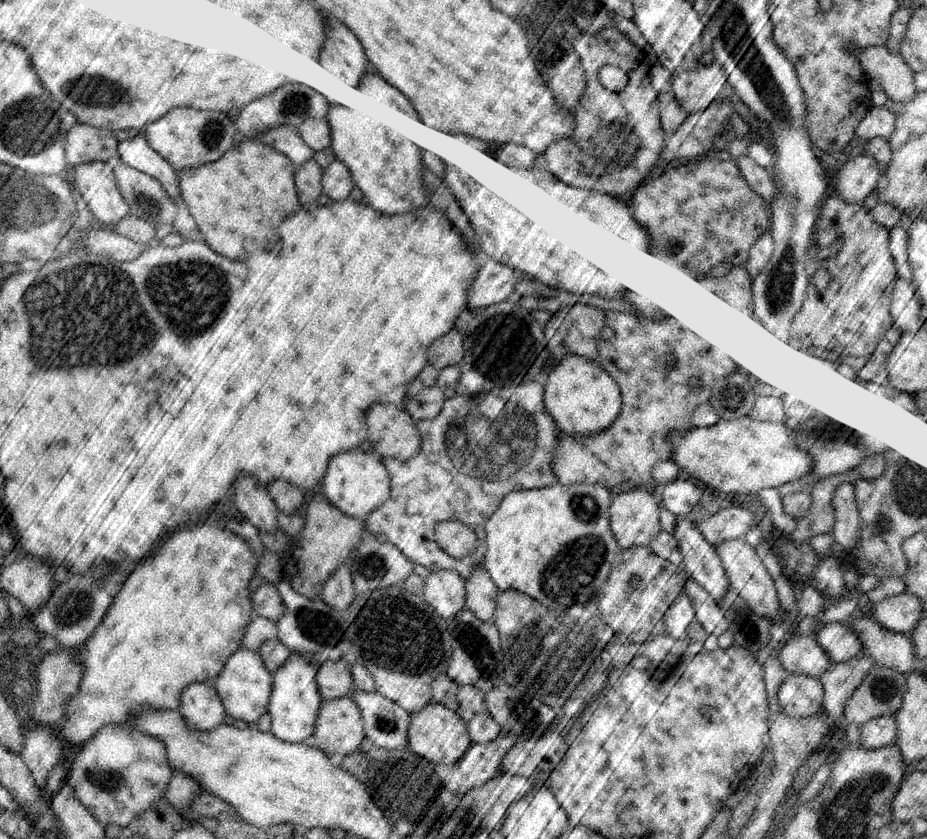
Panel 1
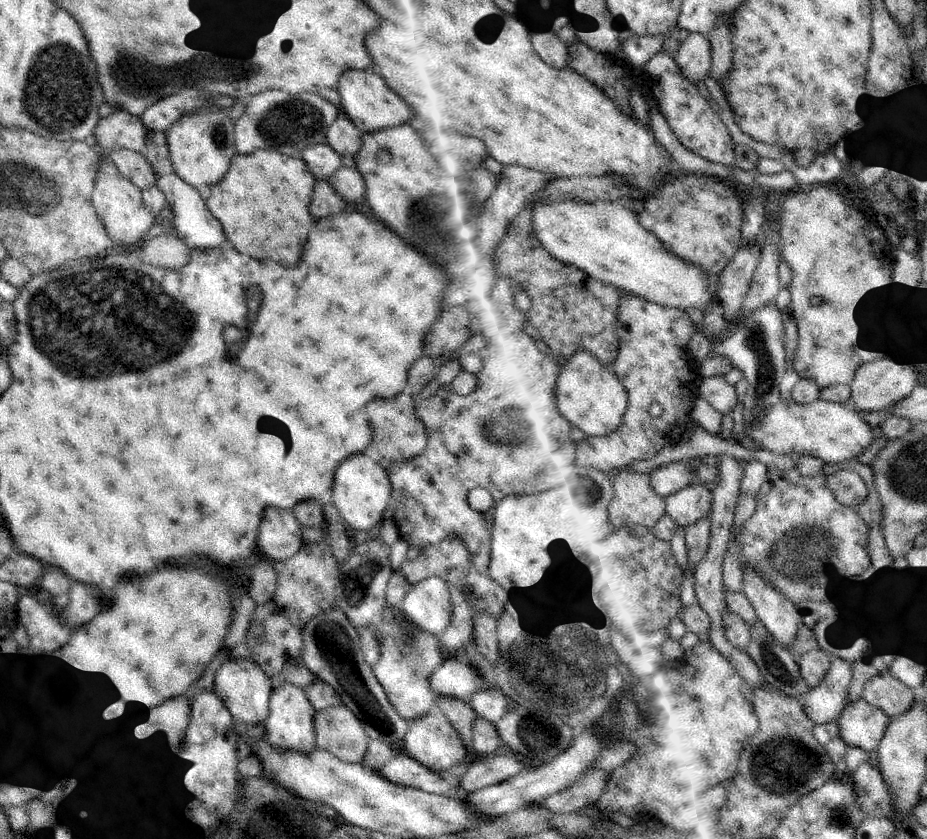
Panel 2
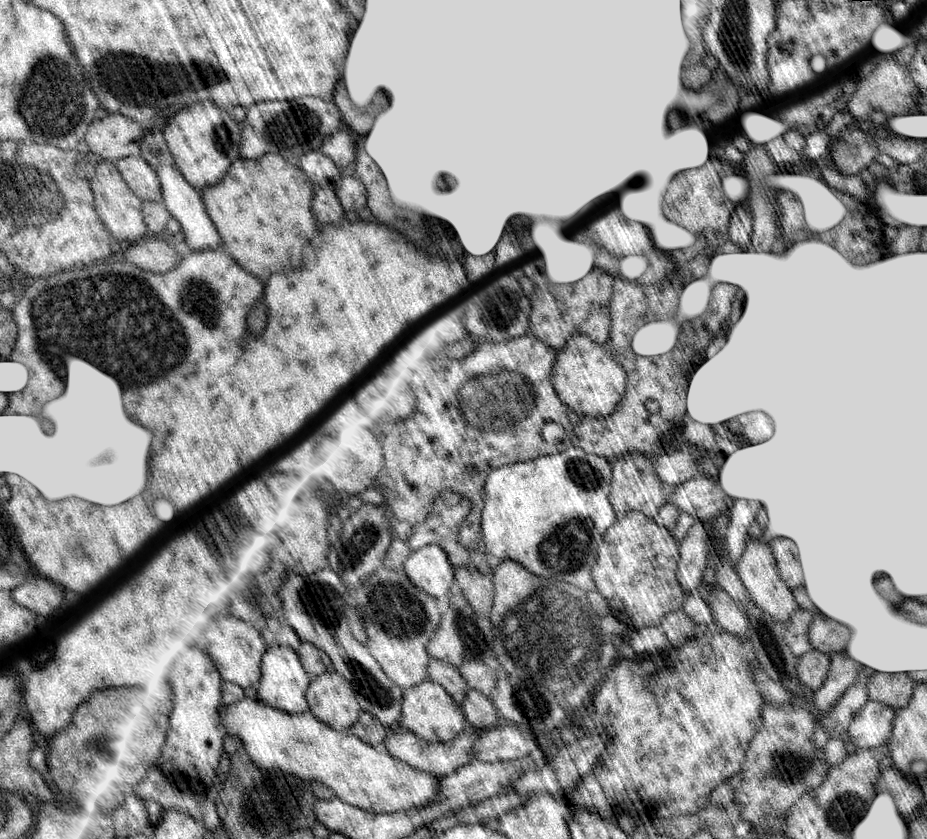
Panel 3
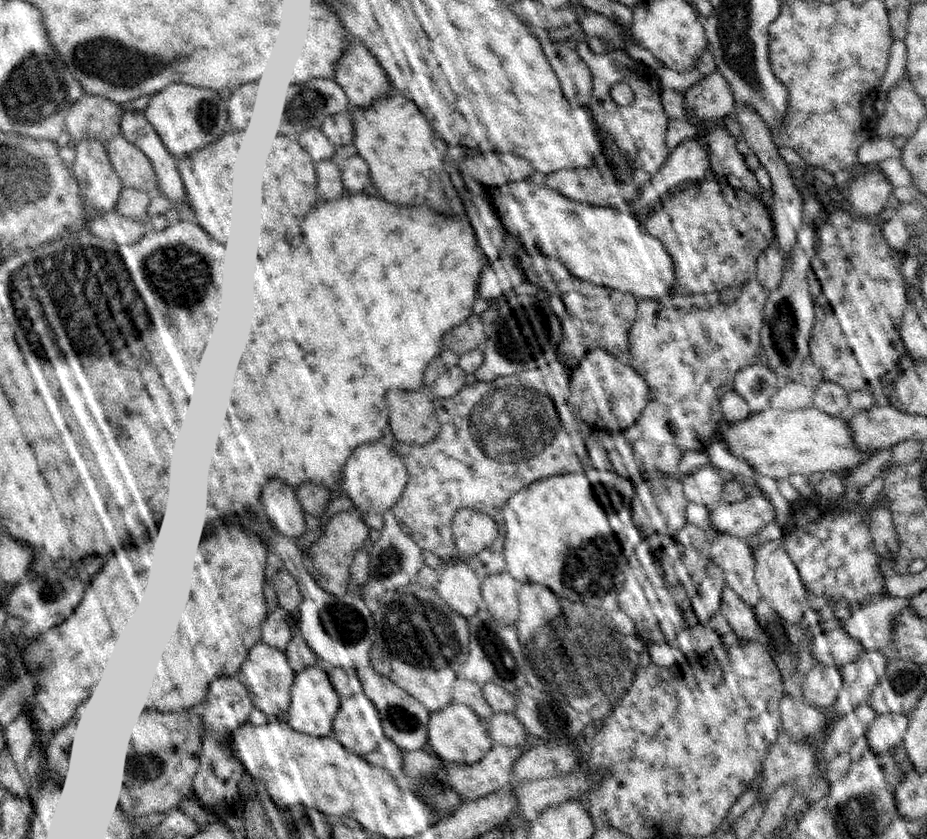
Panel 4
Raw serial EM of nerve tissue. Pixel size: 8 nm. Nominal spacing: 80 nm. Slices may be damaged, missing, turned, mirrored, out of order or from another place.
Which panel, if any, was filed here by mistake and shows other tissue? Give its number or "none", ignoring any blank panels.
none

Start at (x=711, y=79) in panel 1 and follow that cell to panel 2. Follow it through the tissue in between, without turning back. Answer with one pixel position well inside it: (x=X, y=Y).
(x=694, y=58)

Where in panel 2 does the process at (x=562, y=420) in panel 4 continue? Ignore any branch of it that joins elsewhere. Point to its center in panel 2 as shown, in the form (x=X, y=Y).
(x=503, y=438)

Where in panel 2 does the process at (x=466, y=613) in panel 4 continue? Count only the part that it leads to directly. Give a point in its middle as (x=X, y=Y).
(x=428, y=606)

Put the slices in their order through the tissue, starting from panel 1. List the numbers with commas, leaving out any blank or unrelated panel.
1, 4, 3, 2

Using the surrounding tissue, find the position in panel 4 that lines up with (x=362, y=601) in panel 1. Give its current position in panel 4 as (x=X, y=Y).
(x=383, y=594)

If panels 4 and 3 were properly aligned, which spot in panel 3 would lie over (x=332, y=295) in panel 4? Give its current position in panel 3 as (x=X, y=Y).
(x=330, y=317)

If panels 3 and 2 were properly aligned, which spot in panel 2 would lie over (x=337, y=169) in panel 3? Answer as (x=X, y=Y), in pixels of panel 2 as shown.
(x=333, y=157)

